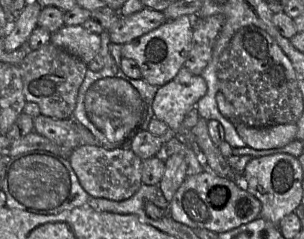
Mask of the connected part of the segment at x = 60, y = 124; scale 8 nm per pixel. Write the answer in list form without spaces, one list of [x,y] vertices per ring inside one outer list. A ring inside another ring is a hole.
[[[40,114],[33,118],[33,131],[60,146],[74,150],[80,144],[77,140],[76,131],[73,128],[73,119],[53,119]]]

